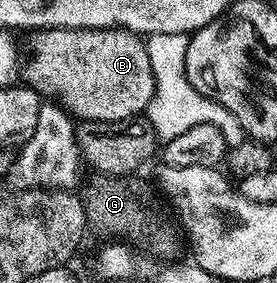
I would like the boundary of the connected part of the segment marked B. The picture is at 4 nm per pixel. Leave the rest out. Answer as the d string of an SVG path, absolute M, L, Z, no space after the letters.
M39 29L34 32L35 35L31 39L31 56L27 59L27 64L22 64L21 79L26 86L33 88L40 97L46 97L48 100L54 101L67 112L68 115L79 121L89 122L115 122L124 121L125 118L133 118L142 116L147 110L149 101L155 92L155 78L153 77L153 69L149 65L149 53L147 52L146 42L134 31L124 31L122 29L106 29L106 30L80 30L66 31L64 29Z

